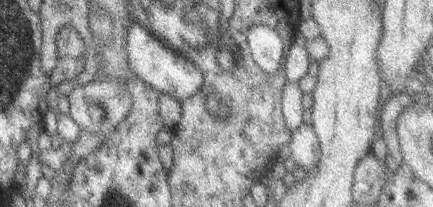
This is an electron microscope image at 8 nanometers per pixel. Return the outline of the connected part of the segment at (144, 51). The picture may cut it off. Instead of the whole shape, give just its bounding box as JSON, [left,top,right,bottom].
[125,24,204,103]

